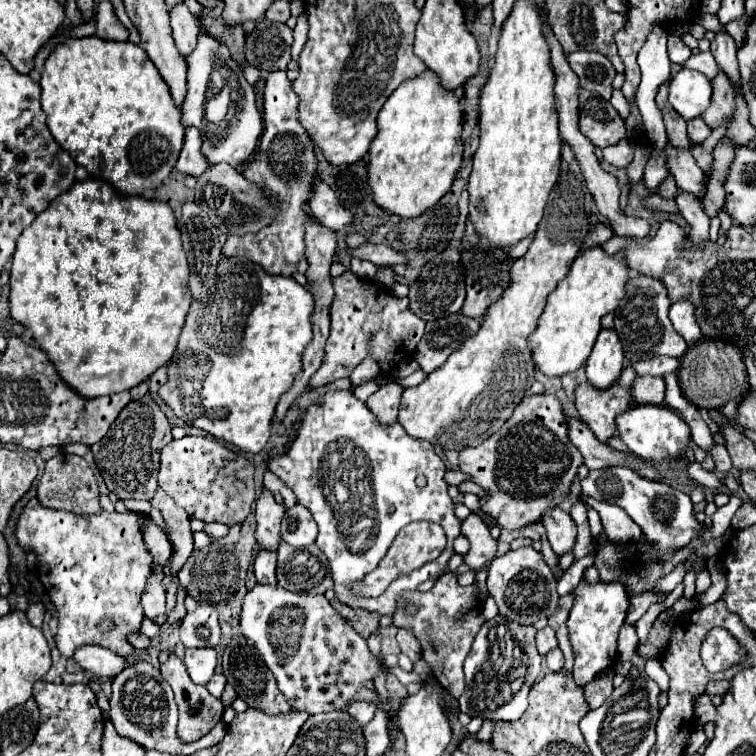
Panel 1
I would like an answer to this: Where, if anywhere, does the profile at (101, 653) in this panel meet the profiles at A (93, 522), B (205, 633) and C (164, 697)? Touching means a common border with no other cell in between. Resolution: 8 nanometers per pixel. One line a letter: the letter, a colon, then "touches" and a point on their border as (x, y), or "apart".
A: touches (99, 645)
B: apart
C: touches (119, 672)

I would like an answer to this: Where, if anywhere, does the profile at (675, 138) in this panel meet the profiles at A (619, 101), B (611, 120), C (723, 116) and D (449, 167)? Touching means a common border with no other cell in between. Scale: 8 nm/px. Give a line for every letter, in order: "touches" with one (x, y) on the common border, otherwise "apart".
A: apart
B: apart
C: apart
D: apart

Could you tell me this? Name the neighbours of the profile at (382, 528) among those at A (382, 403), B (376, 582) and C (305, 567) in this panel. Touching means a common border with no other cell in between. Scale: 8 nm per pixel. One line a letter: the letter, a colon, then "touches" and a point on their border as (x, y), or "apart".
A: touches (377, 419)
B: touches (407, 572)
C: touches (328, 564)

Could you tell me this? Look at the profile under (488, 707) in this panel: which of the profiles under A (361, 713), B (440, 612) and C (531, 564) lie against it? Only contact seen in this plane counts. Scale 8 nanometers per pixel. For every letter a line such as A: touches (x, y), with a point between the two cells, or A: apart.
A: apart
B: touches (465, 658)
C: touches (515, 621)

